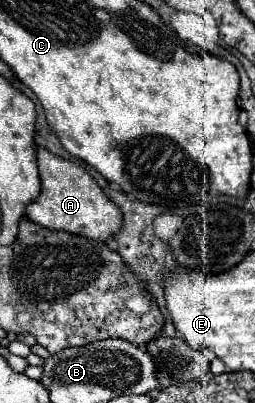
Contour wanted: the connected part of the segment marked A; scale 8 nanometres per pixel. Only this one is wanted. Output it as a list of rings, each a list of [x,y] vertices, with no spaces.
[[[37,147],[37,165],[41,191],[39,197],[25,207],[25,215],[31,221],[47,229],[63,229],[99,241],[109,239],[115,233],[115,229],[119,229],[119,207],[107,199],[107,195],[101,191],[95,179],[81,165],[61,159],[43,147]]]

